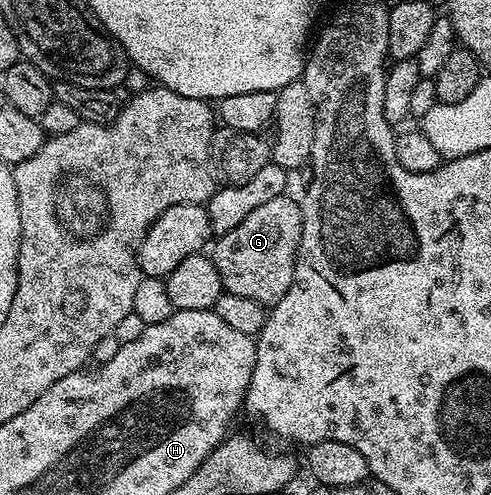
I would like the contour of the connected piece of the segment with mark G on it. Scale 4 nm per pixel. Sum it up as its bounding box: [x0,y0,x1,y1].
[211,193,301,308]

